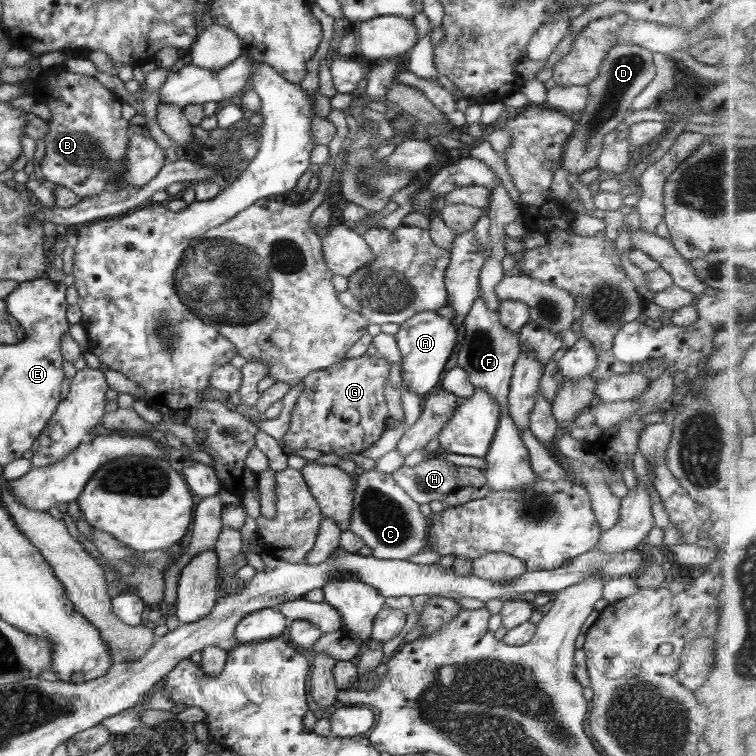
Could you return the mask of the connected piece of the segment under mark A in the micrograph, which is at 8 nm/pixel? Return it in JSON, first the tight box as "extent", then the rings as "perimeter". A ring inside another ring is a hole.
{"extent":[395,311,458,396],"perimeter":[[[436,311],[418,312],[406,320],[395,335],[402,356],[402,384],[418,396],[431,393],[438,386],[446,363],[452,356],[458,340],[458,329],[451,320],[442,318]]]}

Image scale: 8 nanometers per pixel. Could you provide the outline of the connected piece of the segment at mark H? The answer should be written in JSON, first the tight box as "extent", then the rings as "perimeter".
{"extent":[389,454,492,507],"perimeter":[[[435,454],[414,466],[402,465],[400,469],[389,475],[418,504],[428,504],[434,502],[434,500],[440,500],[445,506],[457,507],[464,504],[464,502],[484,498],[484,495],[488,495],[492,491],[492,488],[486,484],[486,478],[484,478],[482,470],[468,466],[456,466]]]}

